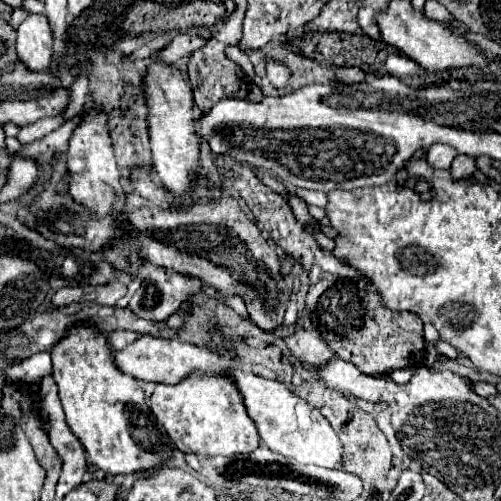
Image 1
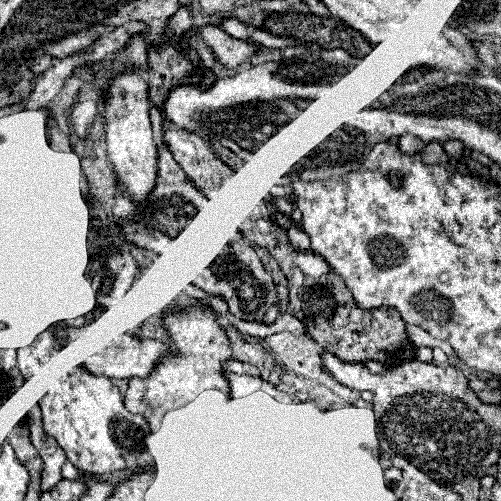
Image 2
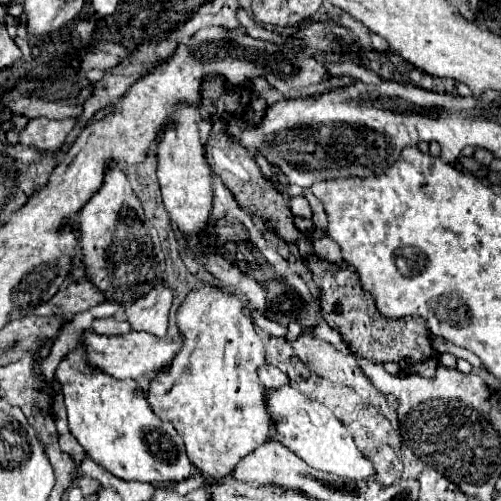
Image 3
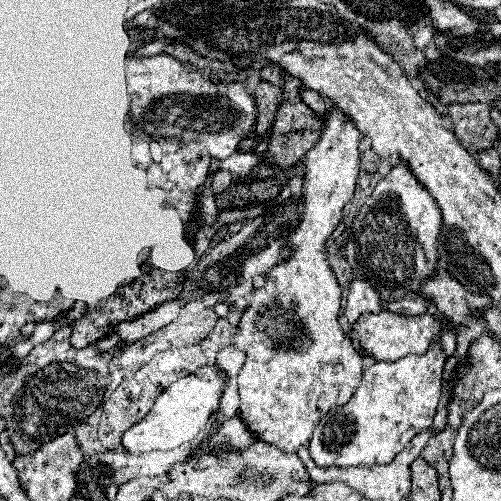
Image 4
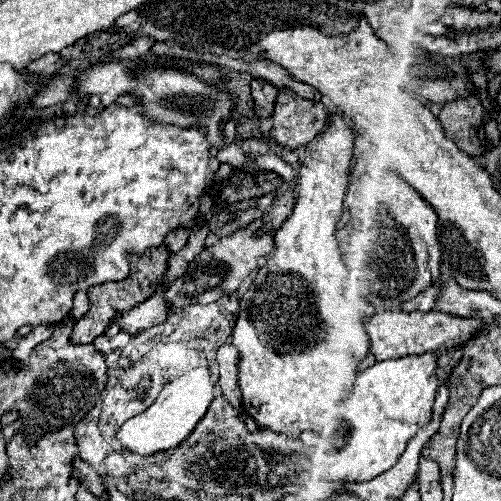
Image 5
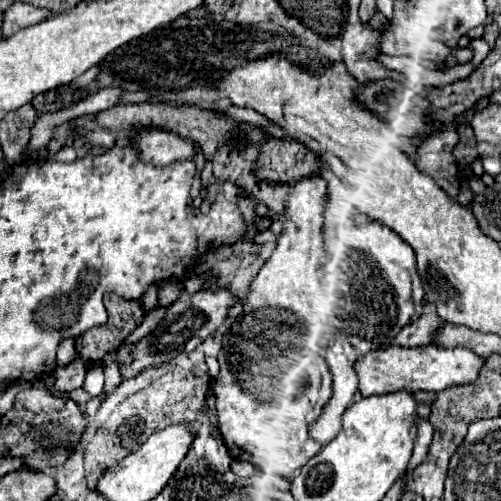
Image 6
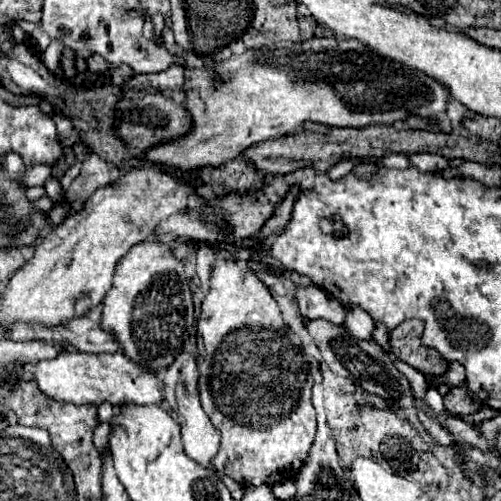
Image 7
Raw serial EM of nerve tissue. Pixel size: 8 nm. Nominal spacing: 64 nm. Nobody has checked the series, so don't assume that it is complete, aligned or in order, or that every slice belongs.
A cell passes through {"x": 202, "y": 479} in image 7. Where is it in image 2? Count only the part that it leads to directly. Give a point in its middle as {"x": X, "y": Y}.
{"x": 85, "y": 413}

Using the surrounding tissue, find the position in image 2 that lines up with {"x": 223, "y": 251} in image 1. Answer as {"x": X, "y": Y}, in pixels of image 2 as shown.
{"x": 175, "y": 227}

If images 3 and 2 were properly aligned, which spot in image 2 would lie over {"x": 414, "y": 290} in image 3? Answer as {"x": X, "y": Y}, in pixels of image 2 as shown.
{"x": 390, "y": 283}

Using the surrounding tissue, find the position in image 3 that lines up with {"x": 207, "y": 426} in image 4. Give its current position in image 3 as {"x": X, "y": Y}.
{"x": 299, "y": 453}

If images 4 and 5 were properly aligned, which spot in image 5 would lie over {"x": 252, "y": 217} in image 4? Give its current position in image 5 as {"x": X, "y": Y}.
{"x": 252, "y": 210}

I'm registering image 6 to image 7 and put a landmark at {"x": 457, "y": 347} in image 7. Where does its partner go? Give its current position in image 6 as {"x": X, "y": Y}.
{"x": 70, "y": 322}

